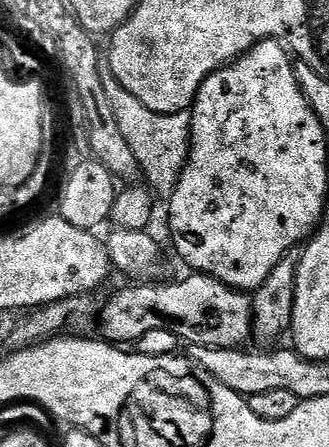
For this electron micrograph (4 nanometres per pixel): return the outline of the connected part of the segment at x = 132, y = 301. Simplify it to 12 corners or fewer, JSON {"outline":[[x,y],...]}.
{"outline":[[209,277],[127,285],[99,315],[112,345],[169,329],[239,349],[251,299]]}

